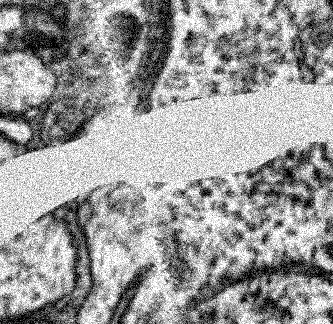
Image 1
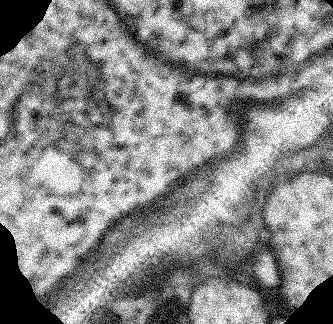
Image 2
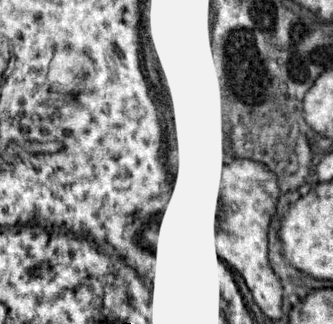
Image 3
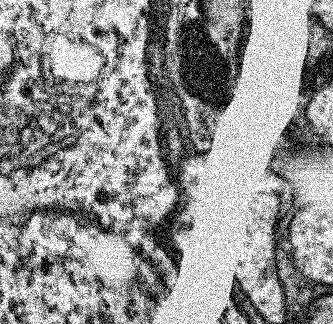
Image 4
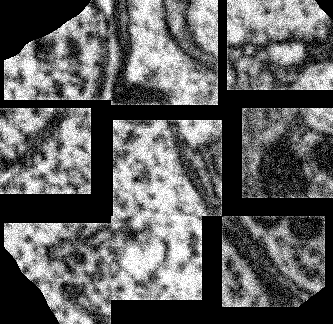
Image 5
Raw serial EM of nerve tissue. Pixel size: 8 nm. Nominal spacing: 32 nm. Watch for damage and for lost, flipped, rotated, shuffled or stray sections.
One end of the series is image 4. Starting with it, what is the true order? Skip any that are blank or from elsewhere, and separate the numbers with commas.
4, 2, 5, 3, 1

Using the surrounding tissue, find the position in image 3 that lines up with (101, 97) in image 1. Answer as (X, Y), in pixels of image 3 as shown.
(248, 144)

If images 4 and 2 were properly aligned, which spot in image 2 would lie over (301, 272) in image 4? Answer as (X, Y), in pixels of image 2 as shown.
(312, 174)

